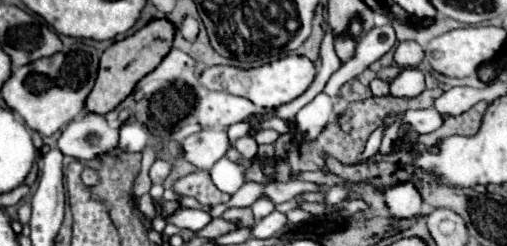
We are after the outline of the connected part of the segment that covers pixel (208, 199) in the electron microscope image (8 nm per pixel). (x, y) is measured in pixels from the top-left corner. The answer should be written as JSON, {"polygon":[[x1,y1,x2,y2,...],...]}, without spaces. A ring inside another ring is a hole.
{"polygon":[[194,172,190,176,180,178,174,184,174,190,180,196,192,196,192,198,196,198,200,204,220,204,220,202,228,202,230,200,230,194,220,192,212,184,208,172]]}

